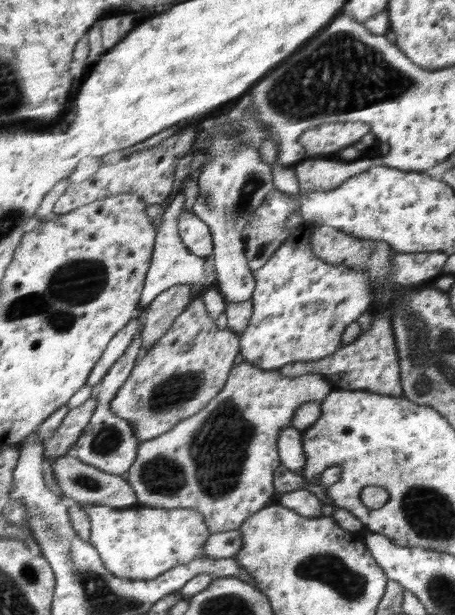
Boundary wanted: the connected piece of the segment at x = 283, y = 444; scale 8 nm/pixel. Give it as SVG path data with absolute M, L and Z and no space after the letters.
M287 426L281 430L277 438L277 453L281 464L294 472L301 474L307 464L307 455L303 451L303 441L301 440L300 431L293 426Z

